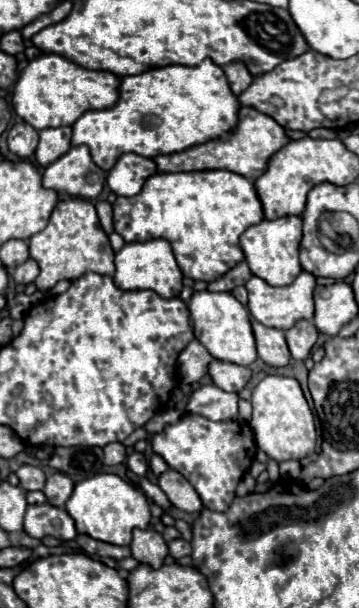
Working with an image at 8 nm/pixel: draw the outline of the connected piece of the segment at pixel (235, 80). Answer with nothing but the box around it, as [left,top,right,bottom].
[224,63,252,95]

